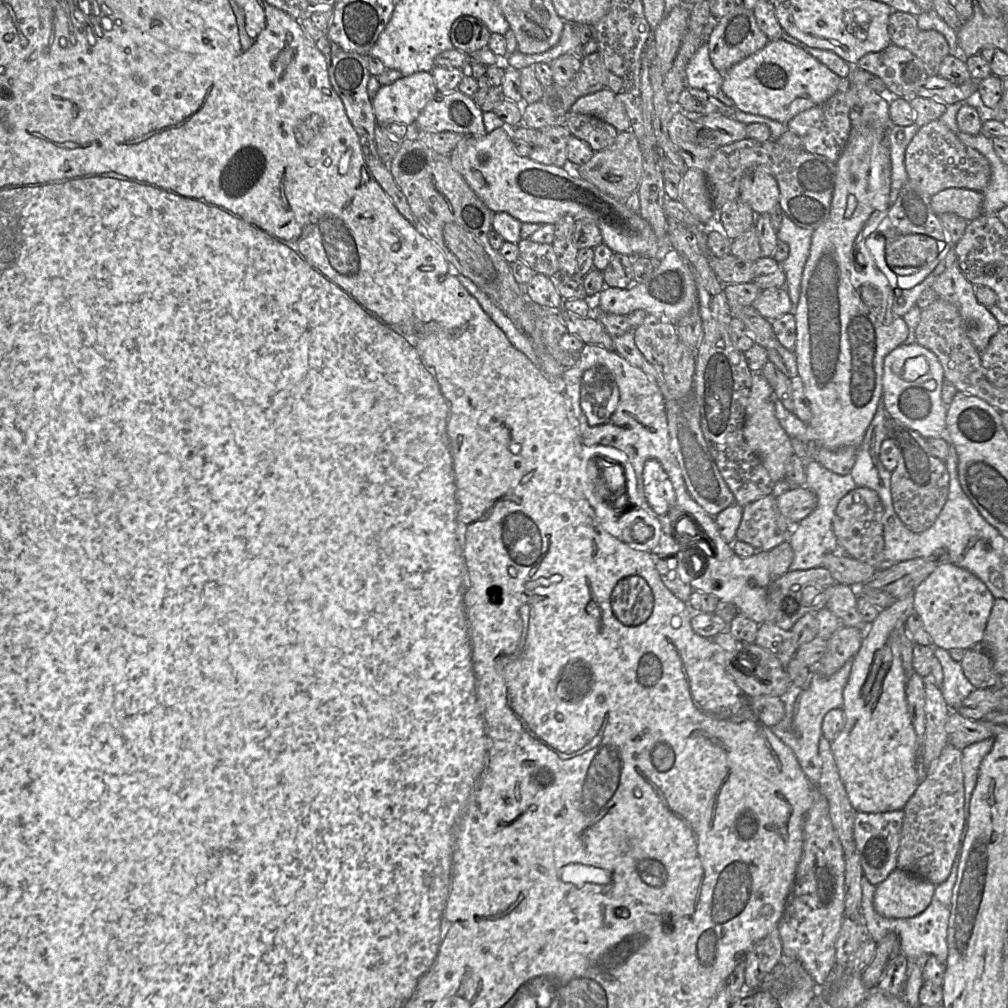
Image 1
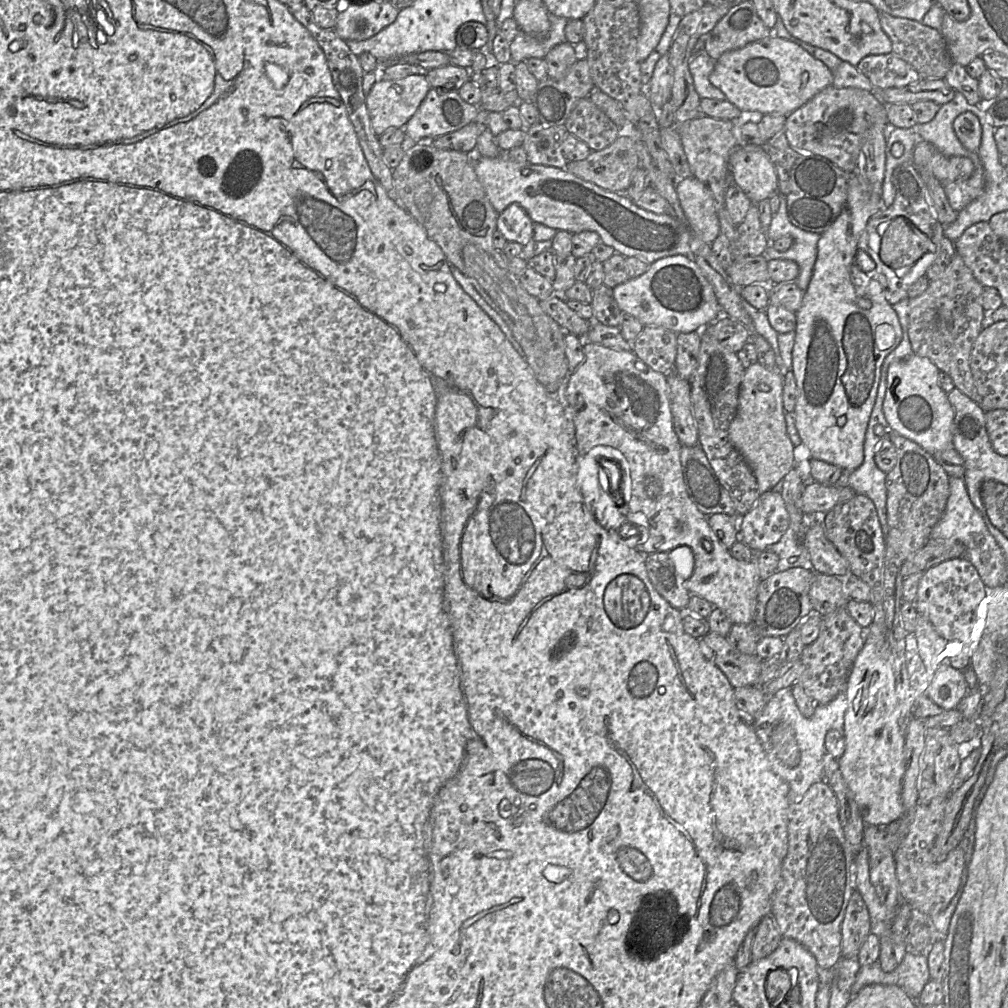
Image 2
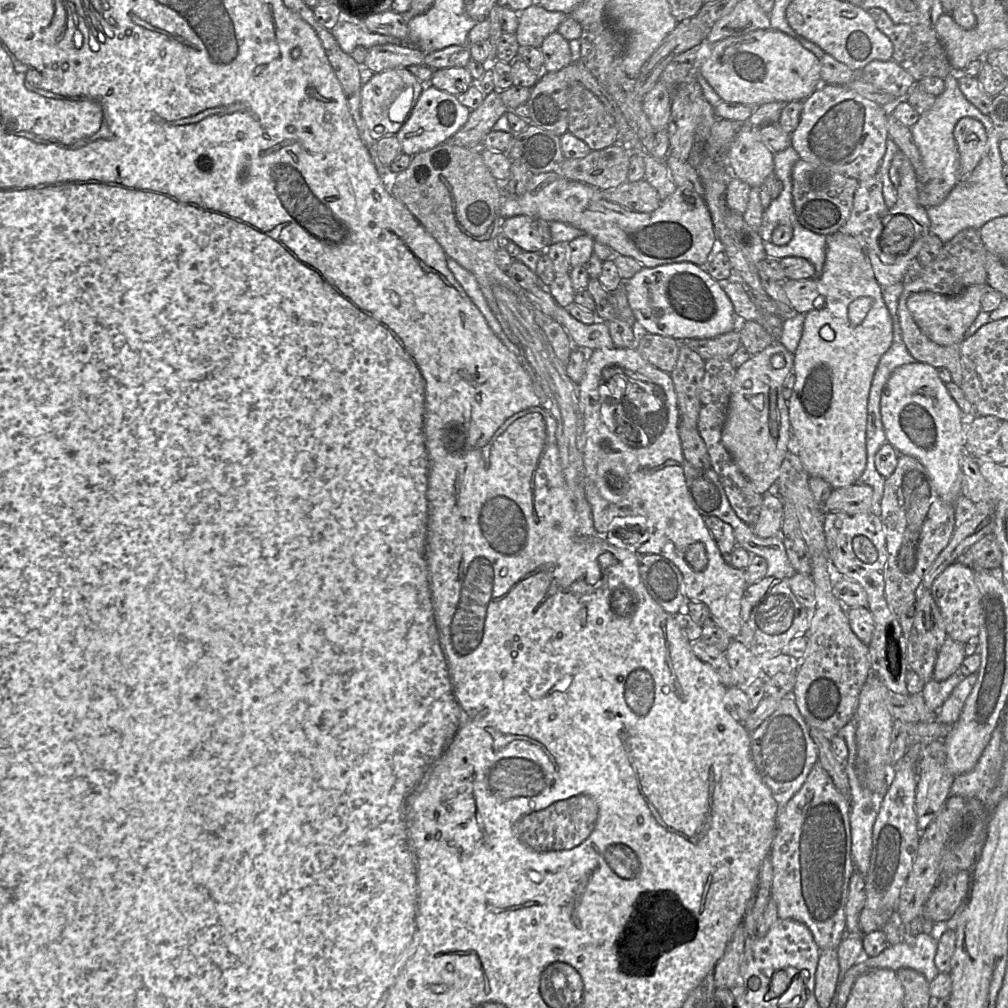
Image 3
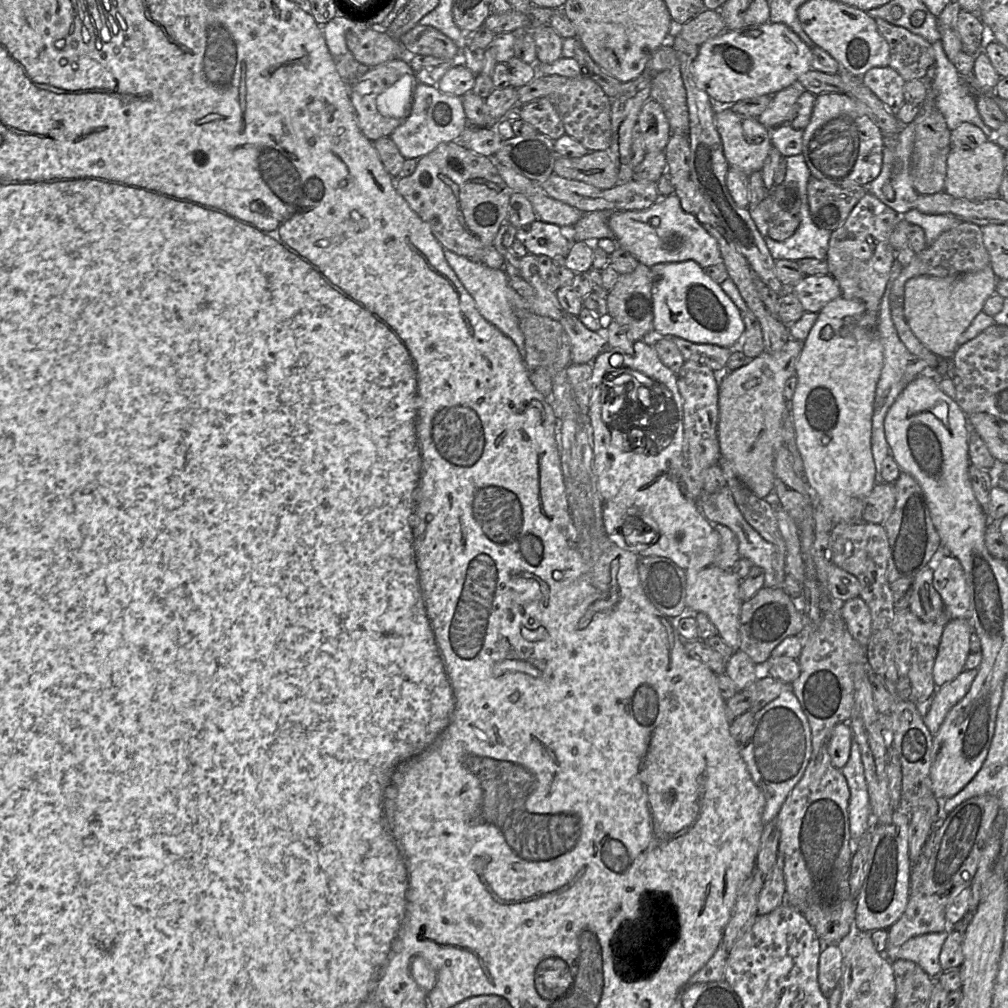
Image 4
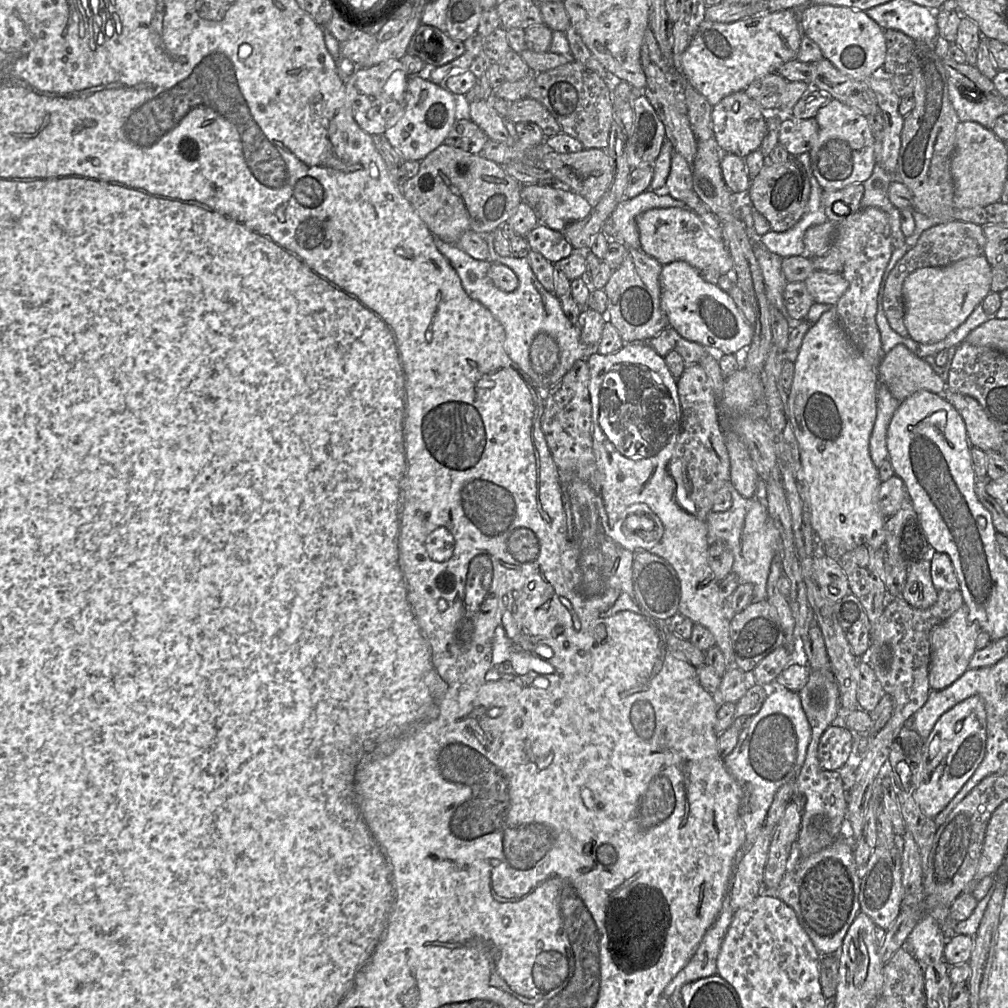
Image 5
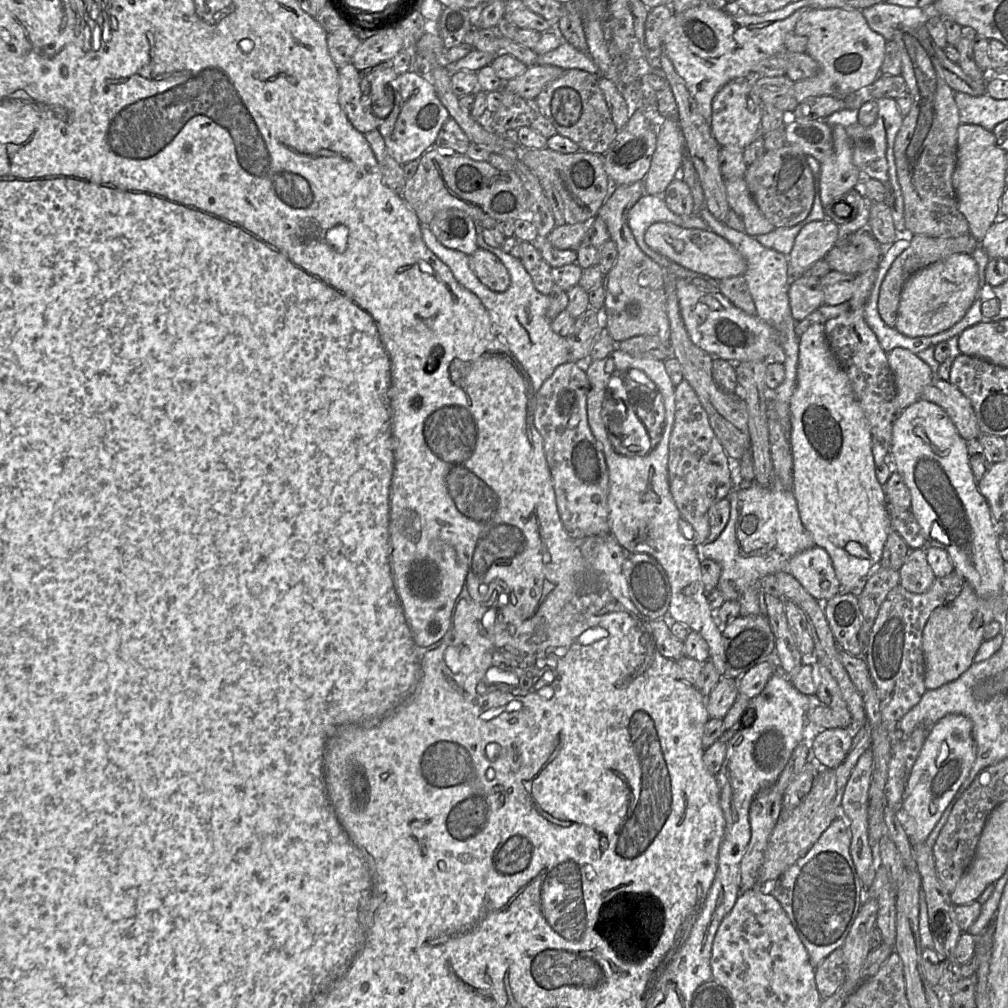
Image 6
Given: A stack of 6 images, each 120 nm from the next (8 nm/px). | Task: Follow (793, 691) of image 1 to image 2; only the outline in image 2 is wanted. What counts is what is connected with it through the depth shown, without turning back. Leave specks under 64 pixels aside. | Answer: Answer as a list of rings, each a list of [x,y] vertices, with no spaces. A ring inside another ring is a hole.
[[[791,688],[780,690],[769,698],[753,727],[774,771],[785,780],[792,797],[801,797],[809,787],[823,778],[823,756],[826,752],[825,735],[831,728],[842,729],[848,700],[846,691],[825,705],[817,705],[811,717],[804,717]]]

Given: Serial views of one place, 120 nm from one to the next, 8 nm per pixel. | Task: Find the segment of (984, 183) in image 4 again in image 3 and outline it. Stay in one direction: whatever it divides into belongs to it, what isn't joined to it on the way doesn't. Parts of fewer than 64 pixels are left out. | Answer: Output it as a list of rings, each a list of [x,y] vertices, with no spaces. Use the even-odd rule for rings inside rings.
[[[963,117],[956,123],[953,134],[960,156],[960,179],[969,177],[987,150],[984,126],[975,118]]]

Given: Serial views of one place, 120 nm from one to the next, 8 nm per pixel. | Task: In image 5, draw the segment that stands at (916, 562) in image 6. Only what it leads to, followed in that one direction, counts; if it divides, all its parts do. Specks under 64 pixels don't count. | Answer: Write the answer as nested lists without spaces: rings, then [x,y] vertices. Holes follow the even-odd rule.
[[[923,559],[908,569],[902,597],[918,609],[927,609],[936,602],[938,591],[932,582],[931,560]]]

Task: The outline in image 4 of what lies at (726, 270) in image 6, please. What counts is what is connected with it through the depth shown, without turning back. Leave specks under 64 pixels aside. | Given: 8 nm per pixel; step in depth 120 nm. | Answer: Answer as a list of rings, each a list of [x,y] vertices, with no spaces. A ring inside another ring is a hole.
[[[675,193],[658,199],[647,209],[614,211],[609,217],[608,225],[617,245],[648,267],[659,263],[693,260],[705,268],[722,260],[716,239],[694,215],[681,208]]]

